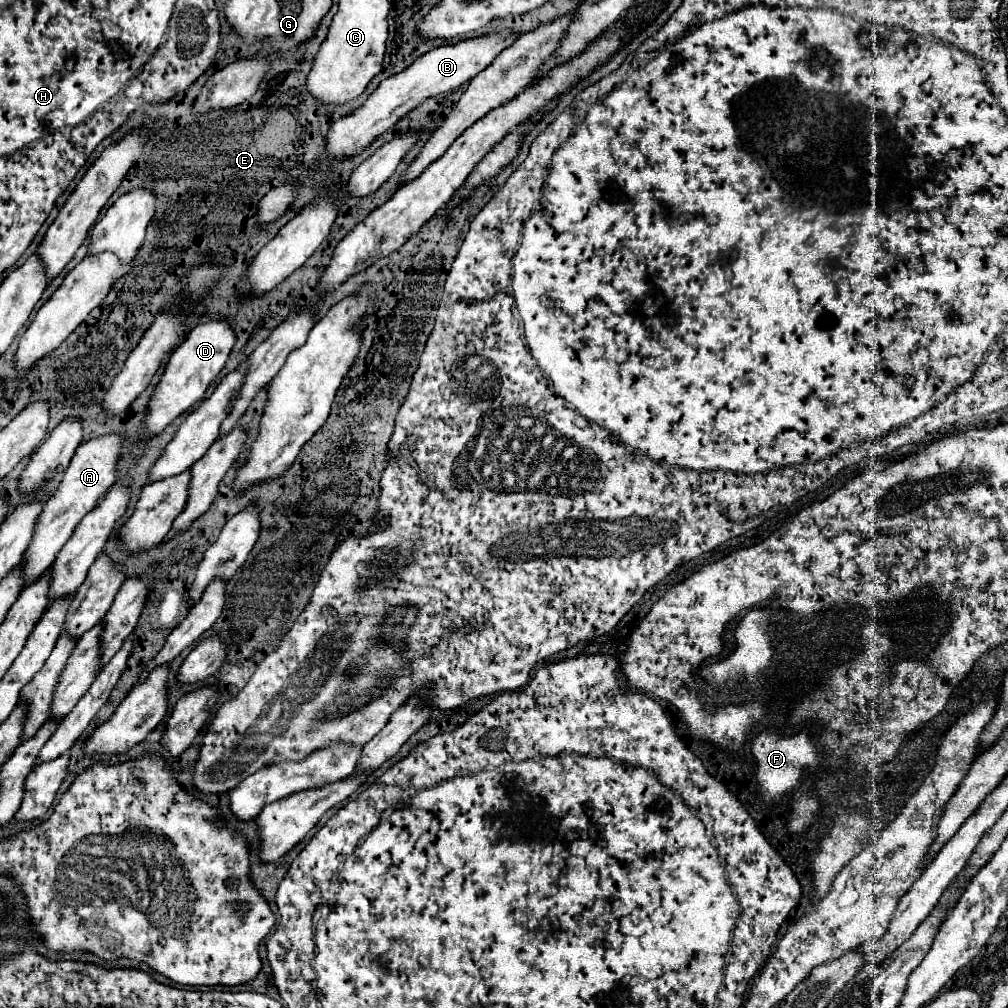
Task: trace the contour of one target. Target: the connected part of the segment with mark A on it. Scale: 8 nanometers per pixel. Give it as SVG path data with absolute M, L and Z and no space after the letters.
M104 435L98 439L86 441L76 449L76 455L72 457L72 463L68 465L68 471L64 473L64 479L62 479L58 491L44 503L44 509L36 519L32 541L22 555L20 569L24 575L26 587L30 583L34 583L36 579L40 579L48 571L48 567L56 559L56 553L70 539L70 535L72 535L74 527L80 523L80 519L96 507L98 499L116 481L116 461L120 457L120 443L122 443L122 439L118 435Z

